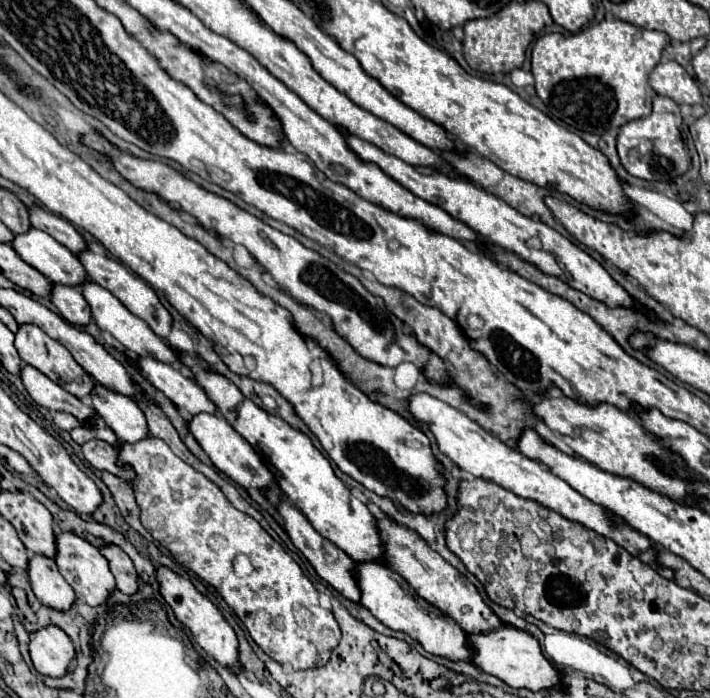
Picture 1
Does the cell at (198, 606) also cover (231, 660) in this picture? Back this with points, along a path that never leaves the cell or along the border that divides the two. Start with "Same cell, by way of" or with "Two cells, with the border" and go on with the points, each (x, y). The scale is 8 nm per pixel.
Same cell, by way of (227, 656)

